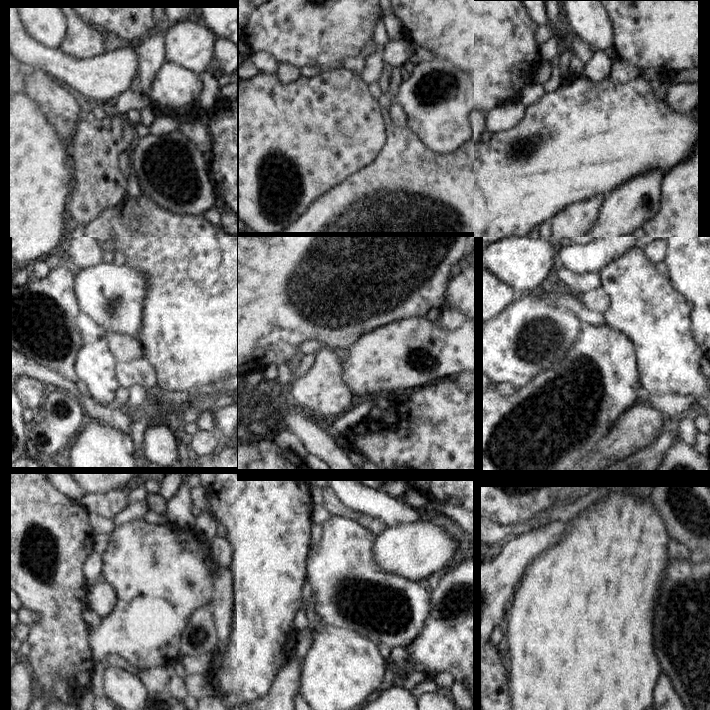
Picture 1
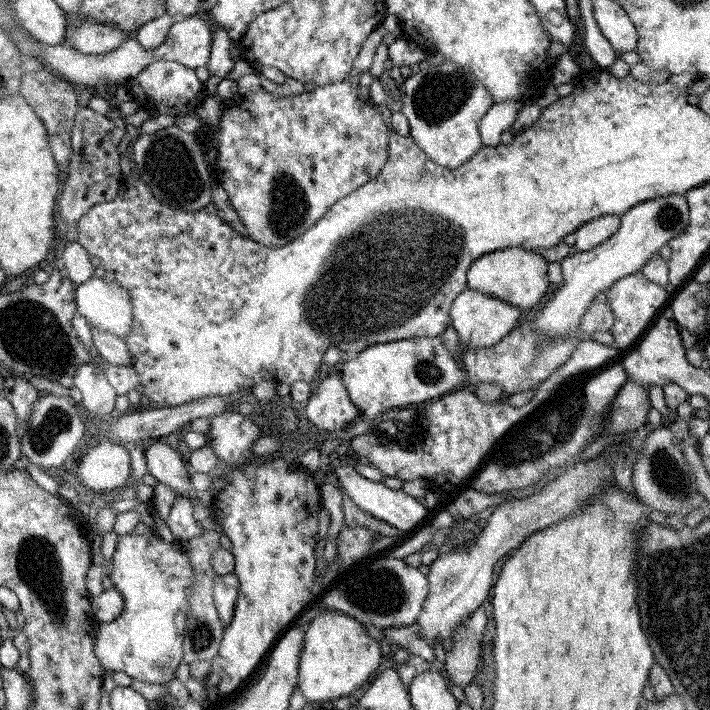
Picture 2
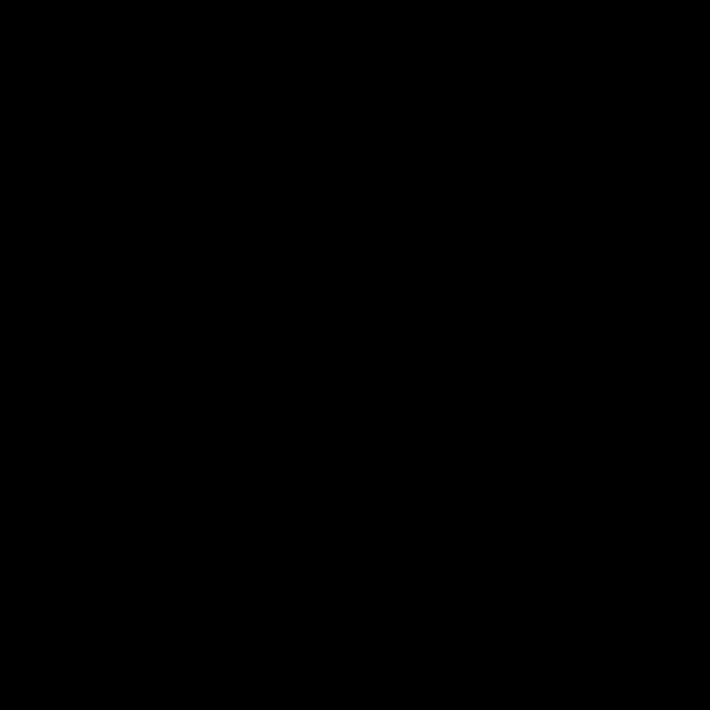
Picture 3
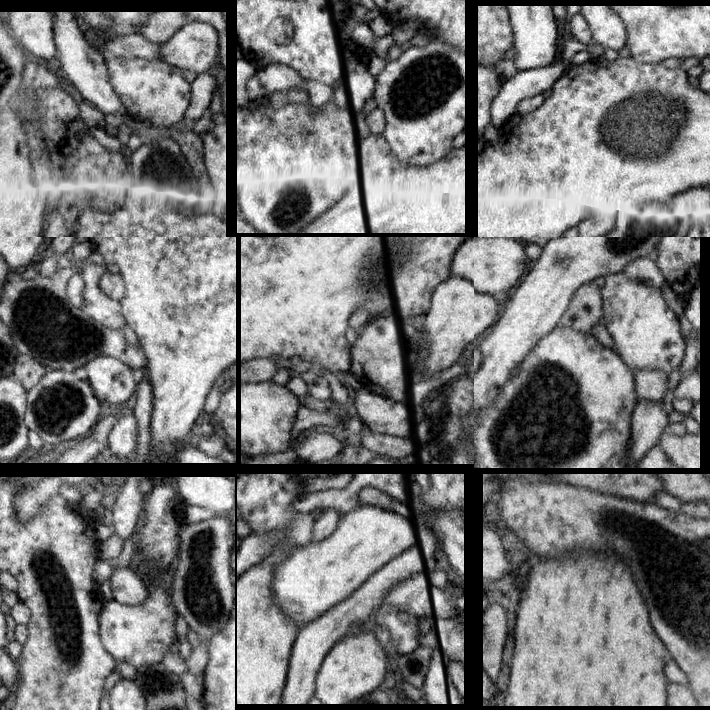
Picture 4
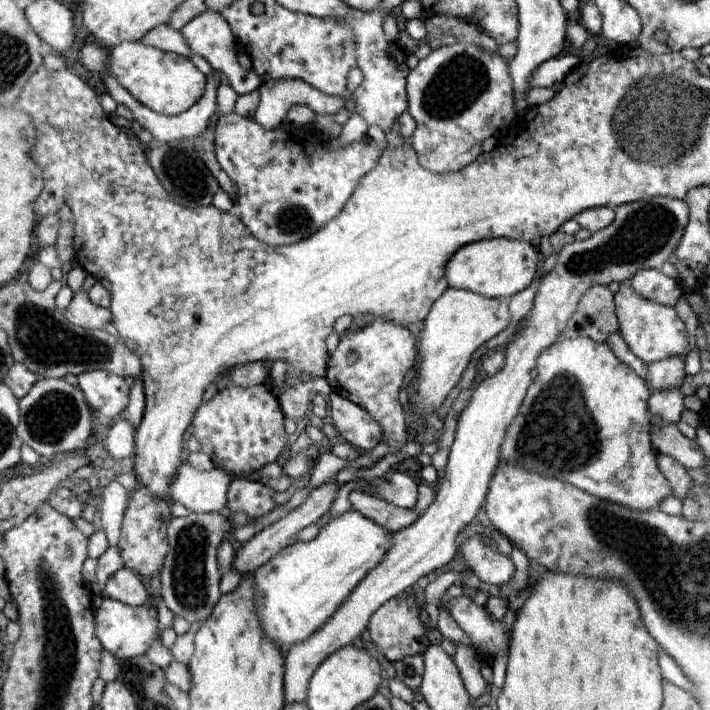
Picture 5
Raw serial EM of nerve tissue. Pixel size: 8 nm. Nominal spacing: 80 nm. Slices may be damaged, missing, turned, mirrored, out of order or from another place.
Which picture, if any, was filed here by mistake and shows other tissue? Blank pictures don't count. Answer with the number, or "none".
none

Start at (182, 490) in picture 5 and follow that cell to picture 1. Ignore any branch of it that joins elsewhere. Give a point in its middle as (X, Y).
(159, 447)

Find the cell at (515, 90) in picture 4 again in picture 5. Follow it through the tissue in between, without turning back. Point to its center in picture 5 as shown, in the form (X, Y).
(555, 69)

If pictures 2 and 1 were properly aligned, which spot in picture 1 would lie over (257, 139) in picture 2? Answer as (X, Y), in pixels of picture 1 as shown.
(255, 130)

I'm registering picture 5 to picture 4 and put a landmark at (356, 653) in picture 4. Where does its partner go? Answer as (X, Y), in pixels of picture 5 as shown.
(349, 661)

